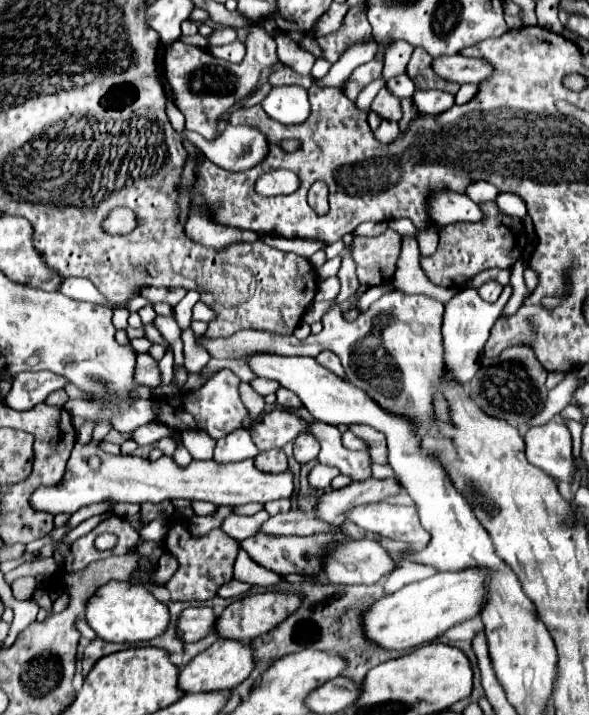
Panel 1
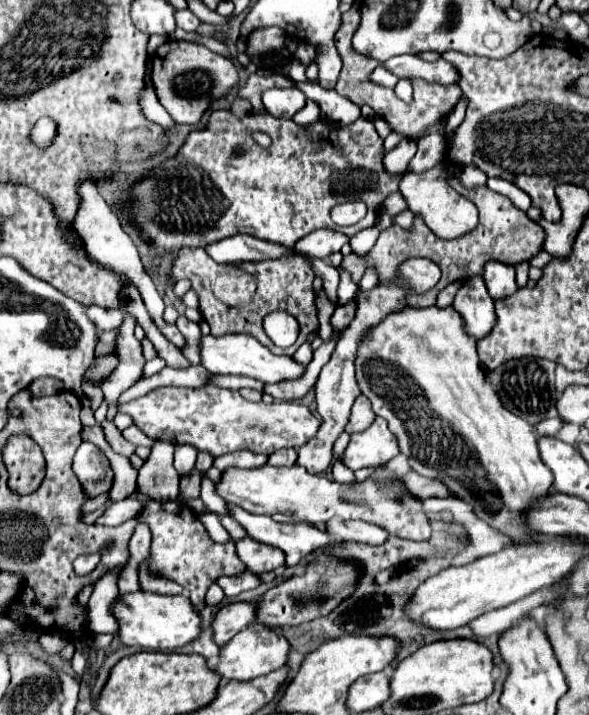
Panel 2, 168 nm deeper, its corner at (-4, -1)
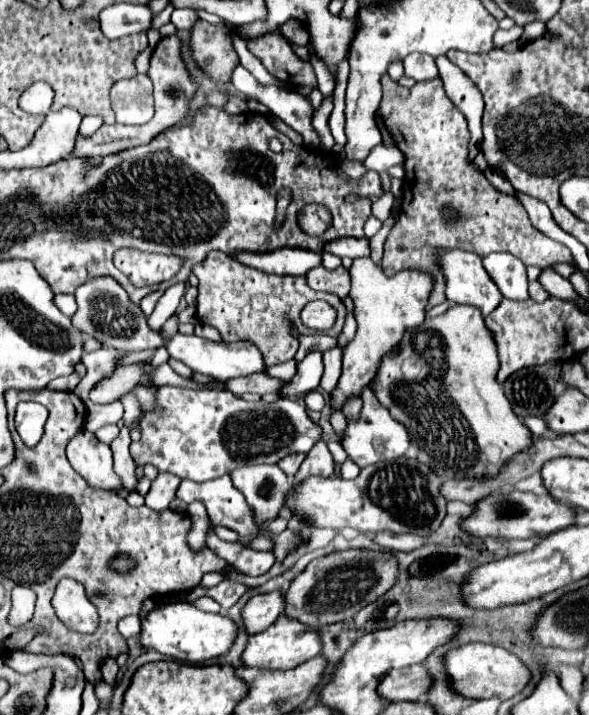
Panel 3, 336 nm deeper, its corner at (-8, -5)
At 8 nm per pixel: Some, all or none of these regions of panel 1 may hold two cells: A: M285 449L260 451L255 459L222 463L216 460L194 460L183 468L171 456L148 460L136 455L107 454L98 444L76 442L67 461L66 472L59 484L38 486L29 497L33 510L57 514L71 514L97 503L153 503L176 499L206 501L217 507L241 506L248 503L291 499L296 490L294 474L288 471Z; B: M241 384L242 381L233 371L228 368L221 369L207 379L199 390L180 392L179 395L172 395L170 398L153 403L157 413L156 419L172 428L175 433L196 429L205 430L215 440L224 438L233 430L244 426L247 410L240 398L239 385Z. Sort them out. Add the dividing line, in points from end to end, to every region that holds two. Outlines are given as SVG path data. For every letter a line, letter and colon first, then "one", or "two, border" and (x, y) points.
A: two, border (254, 459), (253, 464), (266, 473), (287, 471)
B: one

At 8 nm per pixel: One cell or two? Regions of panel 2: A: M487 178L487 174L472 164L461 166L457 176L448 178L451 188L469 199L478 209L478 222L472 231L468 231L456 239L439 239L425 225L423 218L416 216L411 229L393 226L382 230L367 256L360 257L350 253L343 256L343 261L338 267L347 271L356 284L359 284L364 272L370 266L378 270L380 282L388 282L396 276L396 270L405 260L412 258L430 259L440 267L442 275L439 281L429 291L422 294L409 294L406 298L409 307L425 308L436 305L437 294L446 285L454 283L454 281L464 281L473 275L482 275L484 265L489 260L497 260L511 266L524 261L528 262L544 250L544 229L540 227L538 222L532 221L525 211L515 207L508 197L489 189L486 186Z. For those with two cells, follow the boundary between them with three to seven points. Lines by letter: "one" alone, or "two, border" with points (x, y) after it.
A: two, border (457, 175), (457, 178), (466, 187), (485, 185)

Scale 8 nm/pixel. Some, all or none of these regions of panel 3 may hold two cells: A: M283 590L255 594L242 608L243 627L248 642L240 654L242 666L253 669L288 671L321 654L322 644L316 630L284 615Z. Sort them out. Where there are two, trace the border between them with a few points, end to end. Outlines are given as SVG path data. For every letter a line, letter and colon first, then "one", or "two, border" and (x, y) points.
A: two, border (283, 614), (262, 630), (248, 637)

